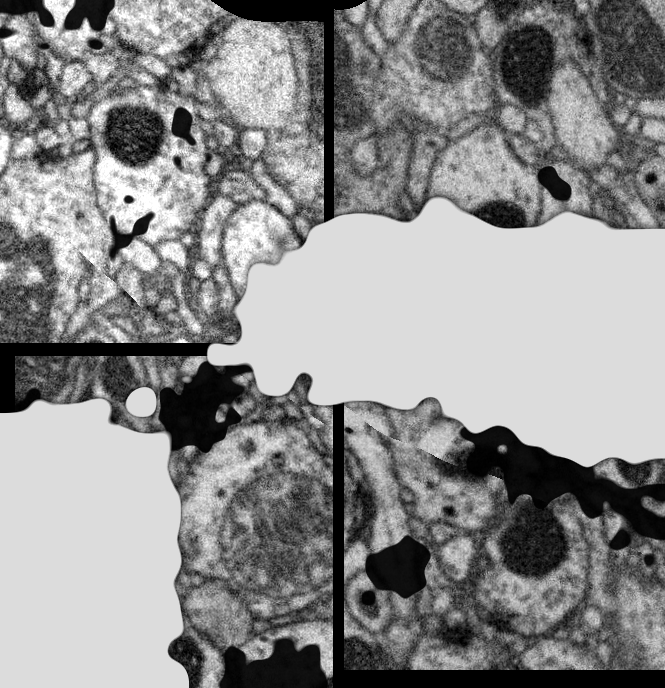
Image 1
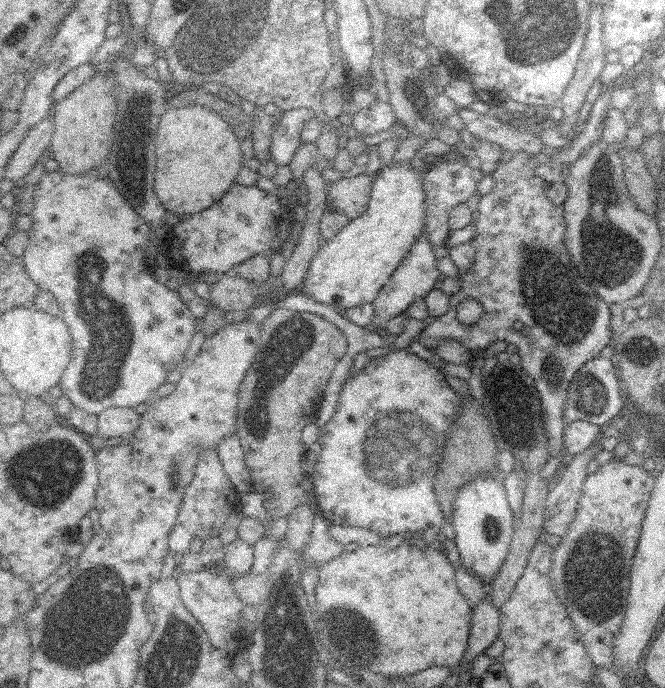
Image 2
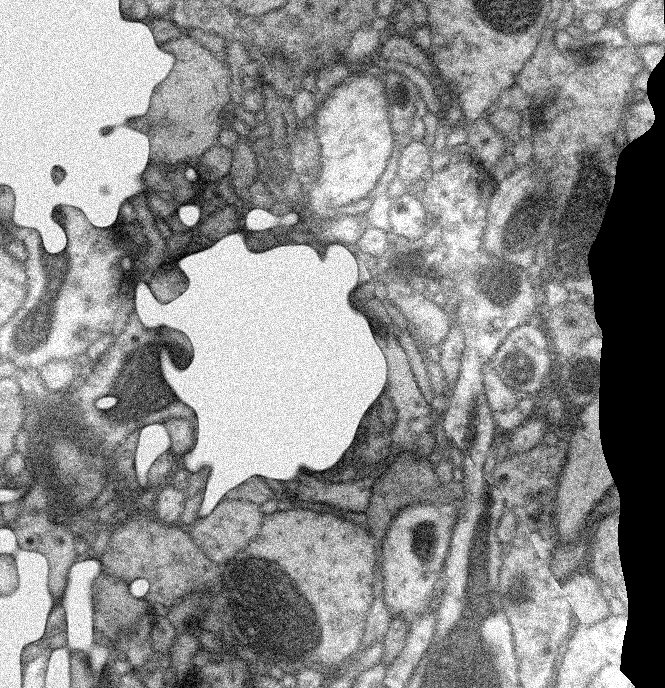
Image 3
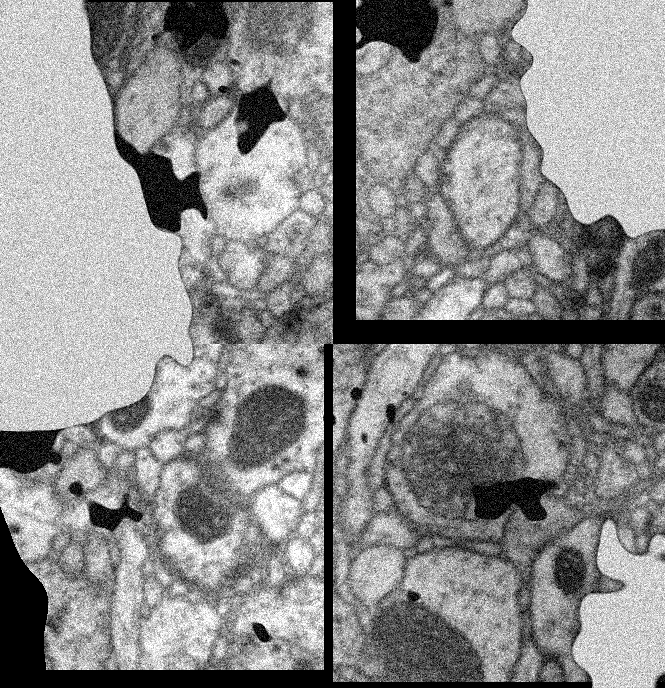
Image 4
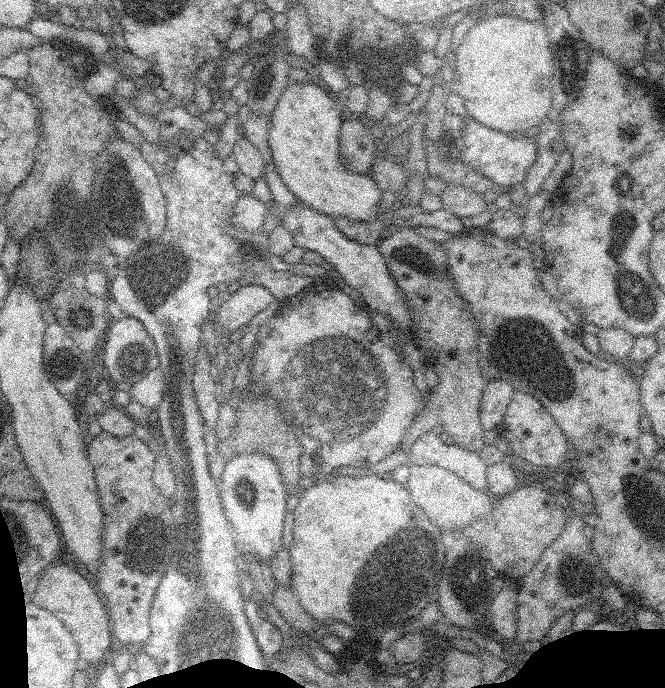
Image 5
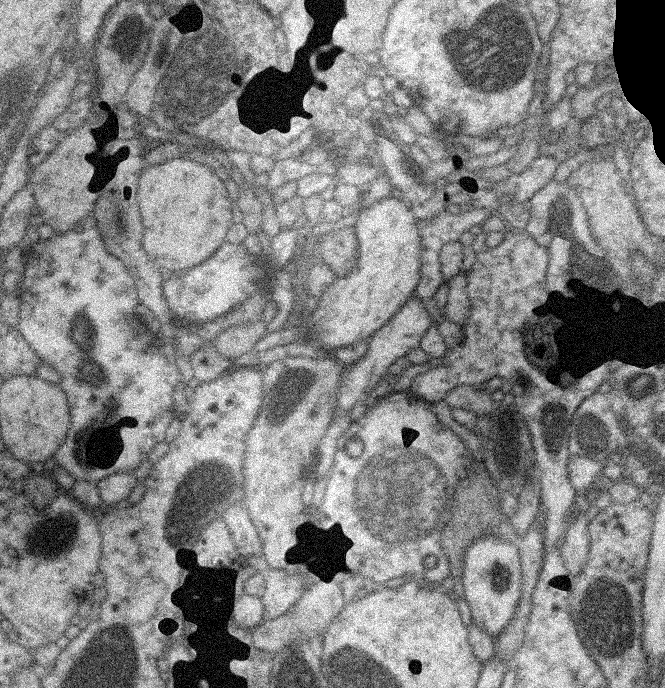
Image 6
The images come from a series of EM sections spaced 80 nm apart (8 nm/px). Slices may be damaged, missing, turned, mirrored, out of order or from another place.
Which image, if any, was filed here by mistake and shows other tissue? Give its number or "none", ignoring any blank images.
none

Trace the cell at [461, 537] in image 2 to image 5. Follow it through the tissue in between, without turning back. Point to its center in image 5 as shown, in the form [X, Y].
[252, 499]

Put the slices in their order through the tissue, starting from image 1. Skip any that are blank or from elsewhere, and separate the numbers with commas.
1, 4, 3, 5, 6, 2

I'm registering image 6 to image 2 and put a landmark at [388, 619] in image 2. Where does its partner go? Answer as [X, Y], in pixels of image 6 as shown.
[398, 666]

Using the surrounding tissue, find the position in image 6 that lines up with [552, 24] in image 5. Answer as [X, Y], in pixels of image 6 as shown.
[131, 169]

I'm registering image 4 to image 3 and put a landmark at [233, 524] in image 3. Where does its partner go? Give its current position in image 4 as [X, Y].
[373, 573]

